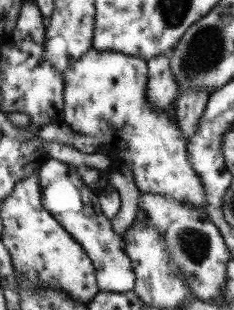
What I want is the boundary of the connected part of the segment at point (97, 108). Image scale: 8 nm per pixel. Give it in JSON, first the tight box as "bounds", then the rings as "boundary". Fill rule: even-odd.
{"bounds":[61,49,206,211],"boundary":[[[90,49],[64,71],[62,78],[64,90],[61,120],[71,130],[76,133],[85,133],[85,135],[97,135],[99,121],[101,121],[101,129],[107,127],[113,133],[115,140],[123,139],[127,143],[129,151],[125,153],[125,162],[121,163],[131,163],[129,169],[138,191],[166,195],[179,203],[188,203],[199,211],[206,211],[204,189],[188,162],[184,135],[181,134],[181,130],[173,118],[167,117],[166,109],[156,109],[146,100],[147,70],[145,58],[123,55],[117,51]]]}

